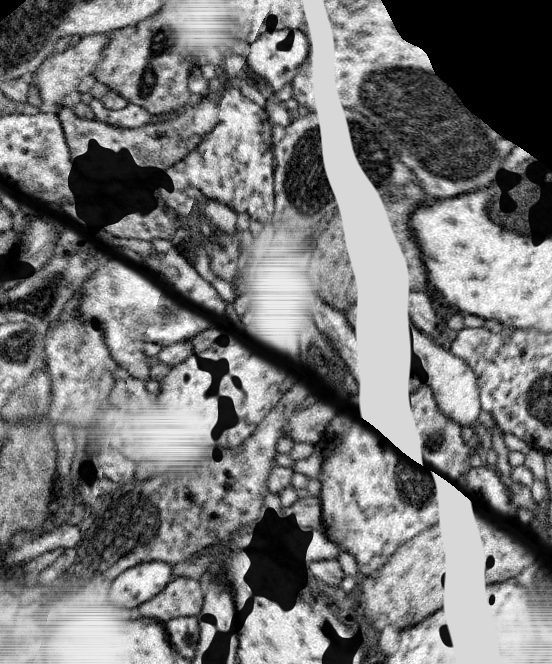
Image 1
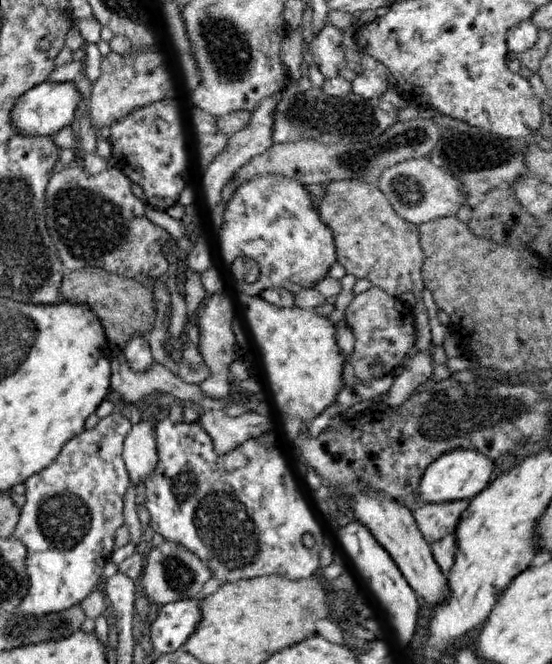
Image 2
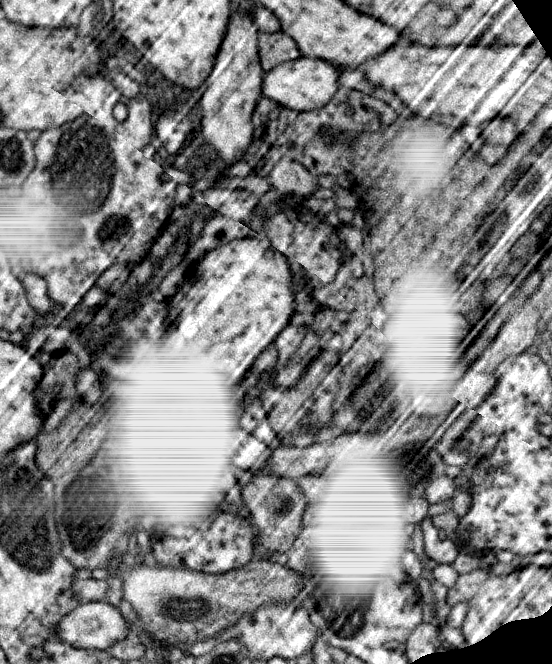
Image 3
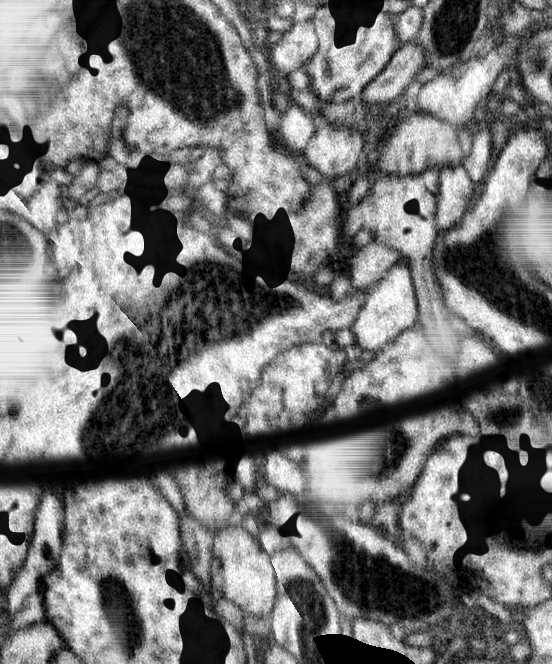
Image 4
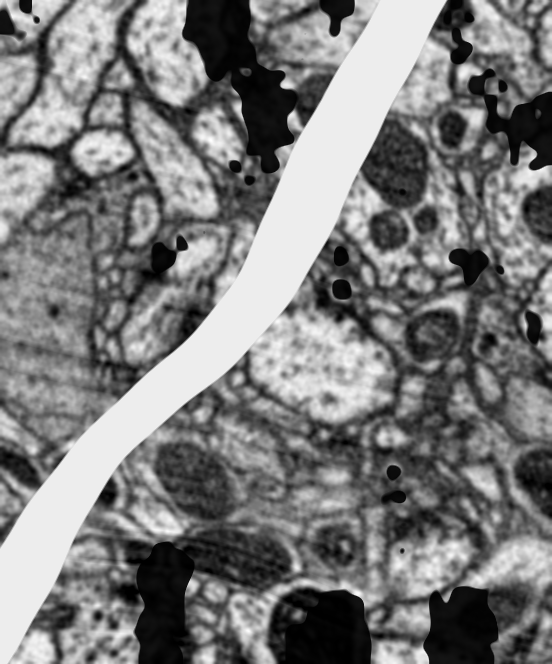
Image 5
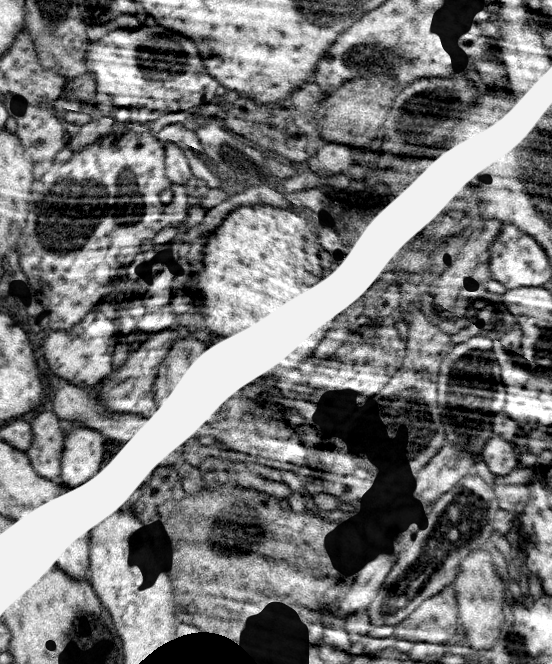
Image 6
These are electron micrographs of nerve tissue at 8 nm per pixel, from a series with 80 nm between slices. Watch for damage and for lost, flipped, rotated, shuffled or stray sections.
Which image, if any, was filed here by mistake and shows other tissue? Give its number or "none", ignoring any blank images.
4

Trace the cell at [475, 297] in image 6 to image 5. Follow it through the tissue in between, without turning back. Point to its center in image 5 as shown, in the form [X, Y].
[335, 541]

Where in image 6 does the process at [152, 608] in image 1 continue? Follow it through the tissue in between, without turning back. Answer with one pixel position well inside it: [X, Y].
[45, 451]

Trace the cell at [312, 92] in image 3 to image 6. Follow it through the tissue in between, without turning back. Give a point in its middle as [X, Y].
[83, 457]

